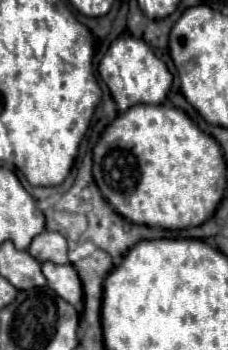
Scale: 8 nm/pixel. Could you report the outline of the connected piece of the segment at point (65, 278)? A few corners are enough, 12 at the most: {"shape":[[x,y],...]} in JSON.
{"shape":[[42,263],[48,287],[64,301],[76,305],[82,299],[82,283],[76,269]]}

